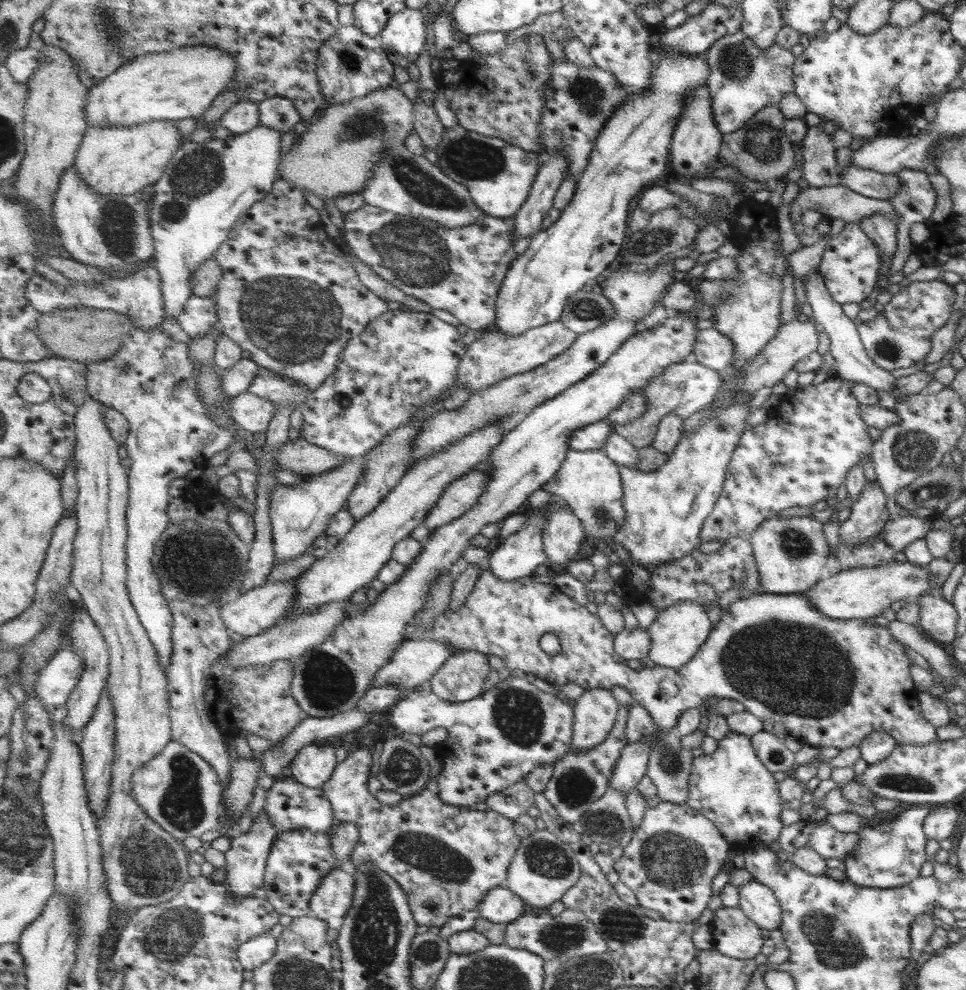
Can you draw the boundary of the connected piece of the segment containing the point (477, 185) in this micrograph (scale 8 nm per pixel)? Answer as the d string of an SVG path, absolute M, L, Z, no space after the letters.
M462 125L447 128L436 152L439 168L452 179L466 185L479 207L495 217L513 217L518 214L527 204L541 172L538 152L516 146L516 143L504 138L484 136Z

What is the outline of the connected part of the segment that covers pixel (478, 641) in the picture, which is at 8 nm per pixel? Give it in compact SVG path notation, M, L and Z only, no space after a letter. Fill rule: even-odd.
M491 569L481 574L474 593L462 608L449 607L438 617L432 630L427 630L427 634L422 636L449 642L457 653L472 651L500 656L510 669L531 672L555 686L573 682L585 690L611 689L612 686L626 688L636 703L650 710L659 730L653 740L630 743L624 749L611 780L611 787L622 793L632 792L649 774L655 740L676 730L680 717L687 710L697 709L710 697L737 700L762 722L782 722L788 736L795 737L802 745L833 746L842 750L859 746L872 731L891 734L898 745L922 746L937 740L935 727L920 711L918 692L910 676L910 667L914 663L906 655L906 646L896 640L886 626L876 625L870 618L830 618L817 610L804 595L752 593L730 604L726 612L722 610L720 623L712 630L707 644L682 669L656 665L634 670L628 666L628 659L616 651L616 637L617 634L606 628L598 613L592 614L586 605L572 600L556 584L544 584L534 577L506 581ZM548 632L556 634L563 646L562 652L556 656L550 656L540 646L540 638Z

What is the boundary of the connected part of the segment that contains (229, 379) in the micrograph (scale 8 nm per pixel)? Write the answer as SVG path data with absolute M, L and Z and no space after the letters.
M244 358L233 368L223 369L223 388L225 388L225 392L237 397L239 394L250 390L261 370L260 363L253 358Z

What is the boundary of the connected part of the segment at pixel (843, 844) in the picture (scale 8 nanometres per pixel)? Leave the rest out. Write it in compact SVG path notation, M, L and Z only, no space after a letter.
M824 822L812 829L812 834L808 838L803 850L812 849L822 858L837 858L840 860L851 857L851 852L859 841L859 835L856 832L839 832Z

